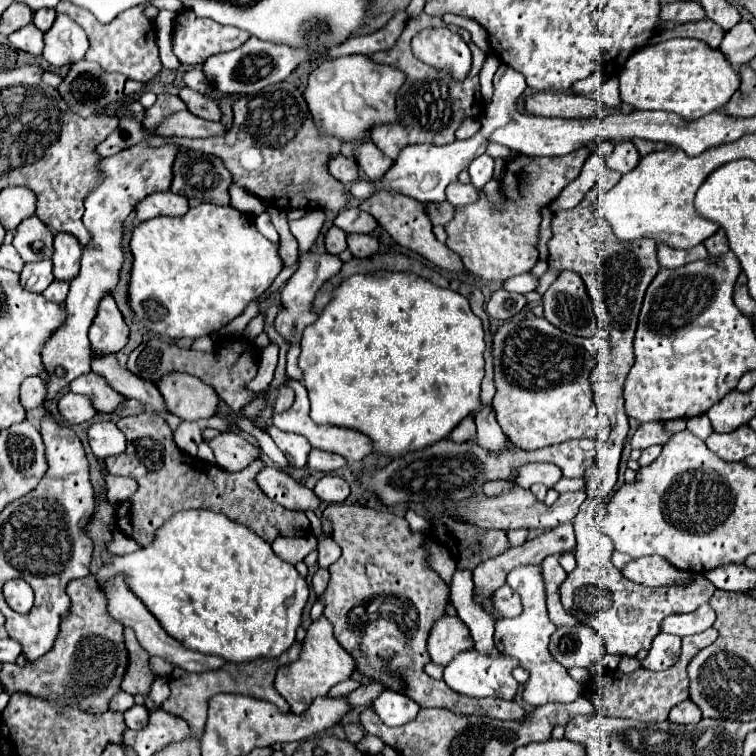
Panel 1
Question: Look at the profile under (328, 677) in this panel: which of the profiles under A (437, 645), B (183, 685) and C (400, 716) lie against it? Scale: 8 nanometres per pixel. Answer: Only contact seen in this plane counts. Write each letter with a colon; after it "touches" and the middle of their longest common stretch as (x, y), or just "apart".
A: apart
B: touches (280, 692)
C: apart

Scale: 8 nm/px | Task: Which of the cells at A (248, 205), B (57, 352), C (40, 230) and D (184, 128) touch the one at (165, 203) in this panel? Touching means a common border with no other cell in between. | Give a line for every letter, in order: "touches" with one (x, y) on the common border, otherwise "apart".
A: apart
B: touches (149, 195)
C: apart
D: apart

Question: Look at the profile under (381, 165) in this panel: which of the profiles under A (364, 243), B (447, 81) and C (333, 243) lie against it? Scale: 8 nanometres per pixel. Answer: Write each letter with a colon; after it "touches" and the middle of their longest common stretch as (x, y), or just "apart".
A: apart
B: touches (380, 149)
C: apart

